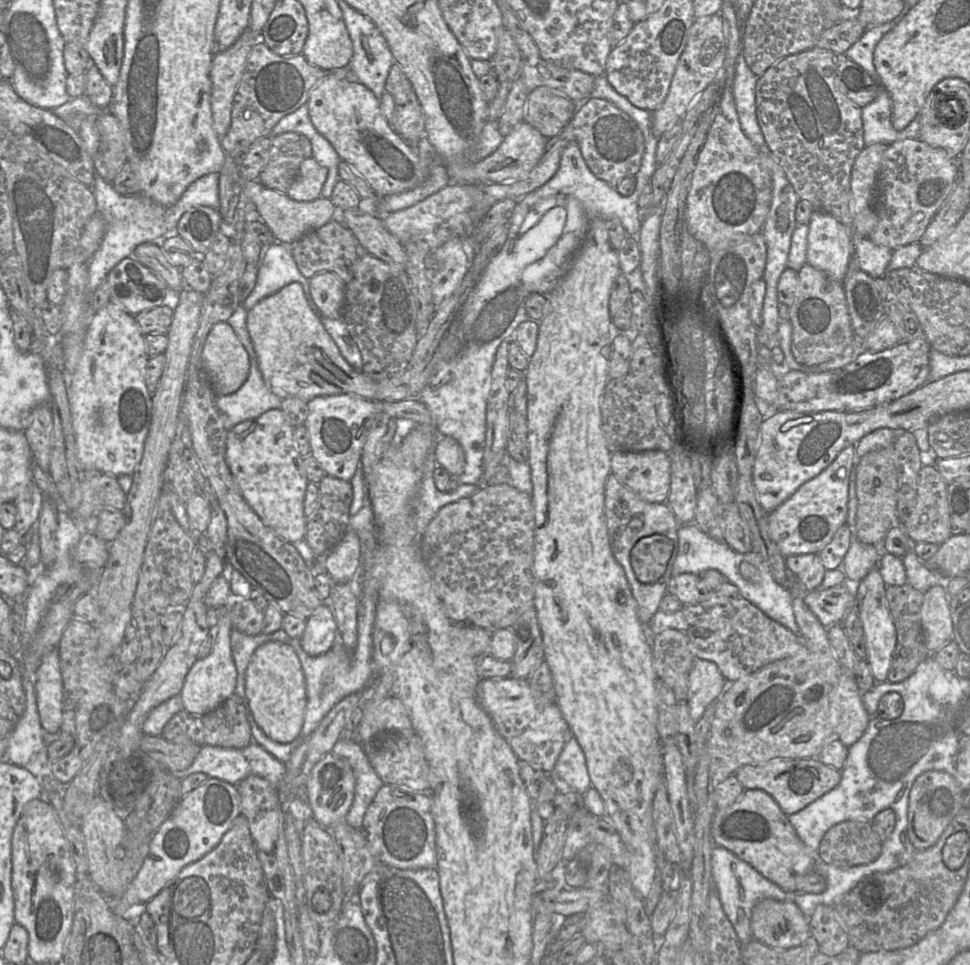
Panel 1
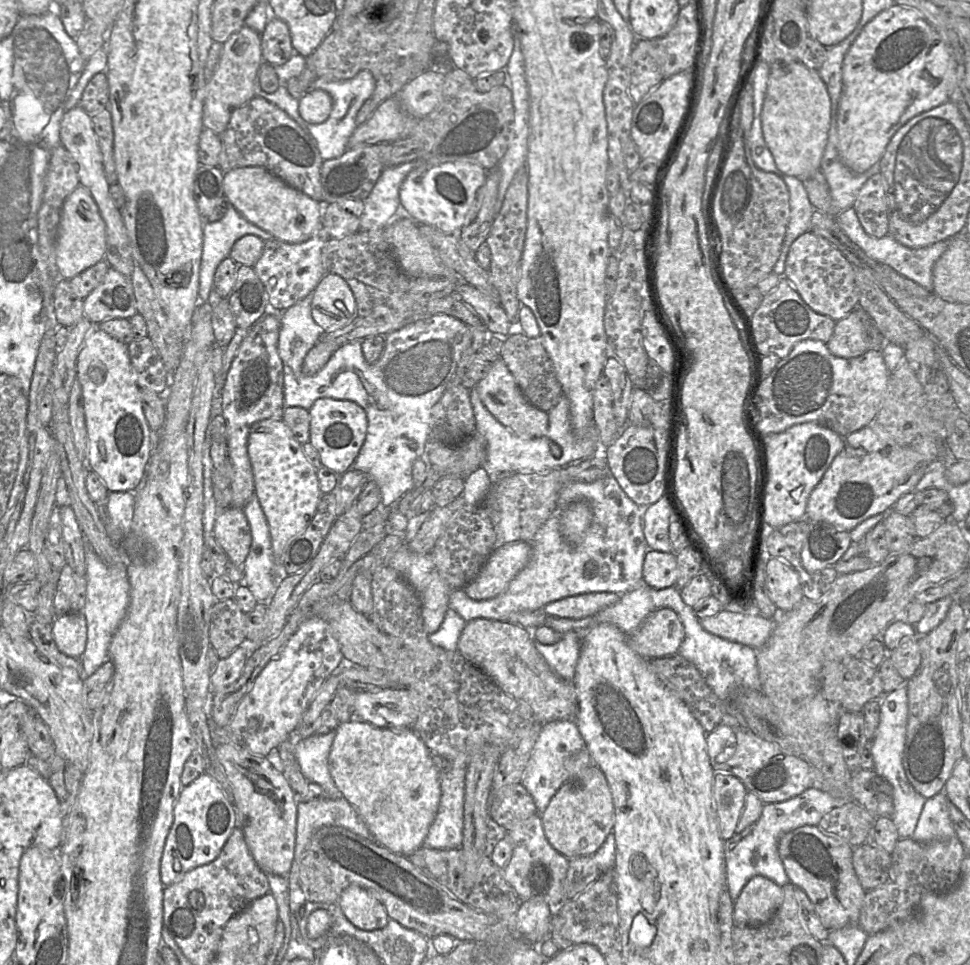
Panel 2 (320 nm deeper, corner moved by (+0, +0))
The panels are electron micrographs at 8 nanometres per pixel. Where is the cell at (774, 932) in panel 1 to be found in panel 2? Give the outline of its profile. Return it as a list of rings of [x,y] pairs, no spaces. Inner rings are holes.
[[[757,875],[744,886],[734,902],[734,925],[753,927],[767,923],[784,900],[784,890],[773,880]]]

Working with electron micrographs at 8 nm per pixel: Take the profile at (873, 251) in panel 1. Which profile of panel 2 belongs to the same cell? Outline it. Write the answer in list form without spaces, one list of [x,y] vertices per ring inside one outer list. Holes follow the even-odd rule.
[[[852,207],[840,212],[836,216],[836,220],[849,239],[861,248],[868,257],[879,263],[890,266],[901,275],[916,282],[930,292],[933,292],[933,267],[936,261],[946,251],[951,240],[943,240],[921,248],[909,248],[902,245],[889,235],[882,238],[875,238],[865,232],[858,219],[856,211]]]

